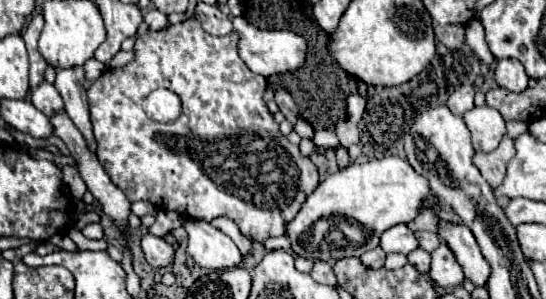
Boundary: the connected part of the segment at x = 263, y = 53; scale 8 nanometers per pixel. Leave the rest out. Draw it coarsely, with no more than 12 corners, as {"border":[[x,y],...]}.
{"border":[[234,18],[238,54],[268,78],[304,64],[308,44],[290,30]]}

